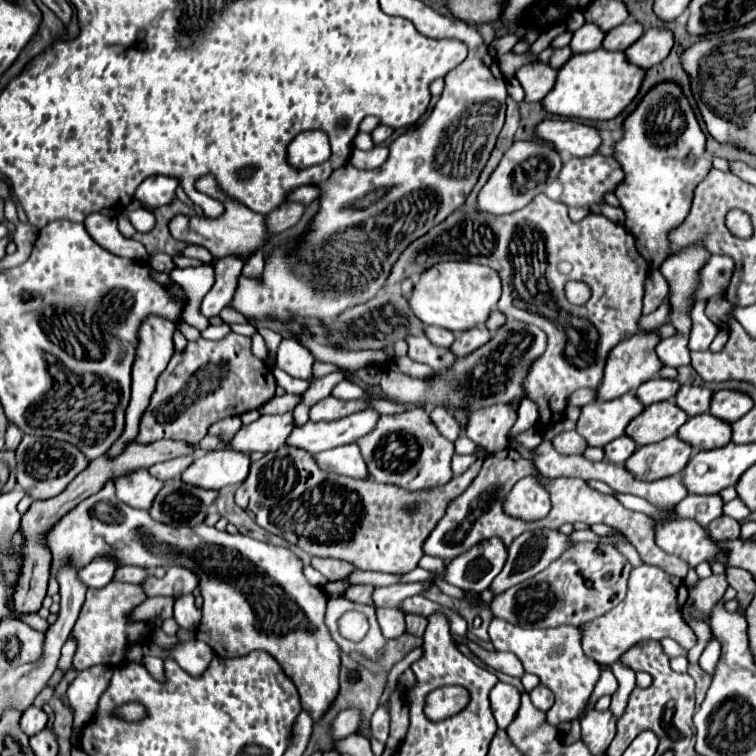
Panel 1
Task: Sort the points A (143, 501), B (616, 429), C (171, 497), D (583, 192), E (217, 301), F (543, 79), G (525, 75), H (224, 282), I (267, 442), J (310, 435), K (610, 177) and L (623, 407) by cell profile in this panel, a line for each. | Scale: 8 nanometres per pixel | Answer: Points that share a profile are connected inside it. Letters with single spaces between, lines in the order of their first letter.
A
B L
C
D K
E H
F G
I
J

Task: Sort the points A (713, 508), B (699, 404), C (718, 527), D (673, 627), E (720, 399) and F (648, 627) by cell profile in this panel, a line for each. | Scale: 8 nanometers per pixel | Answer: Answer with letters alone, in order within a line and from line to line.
A
B
C
D F
E

